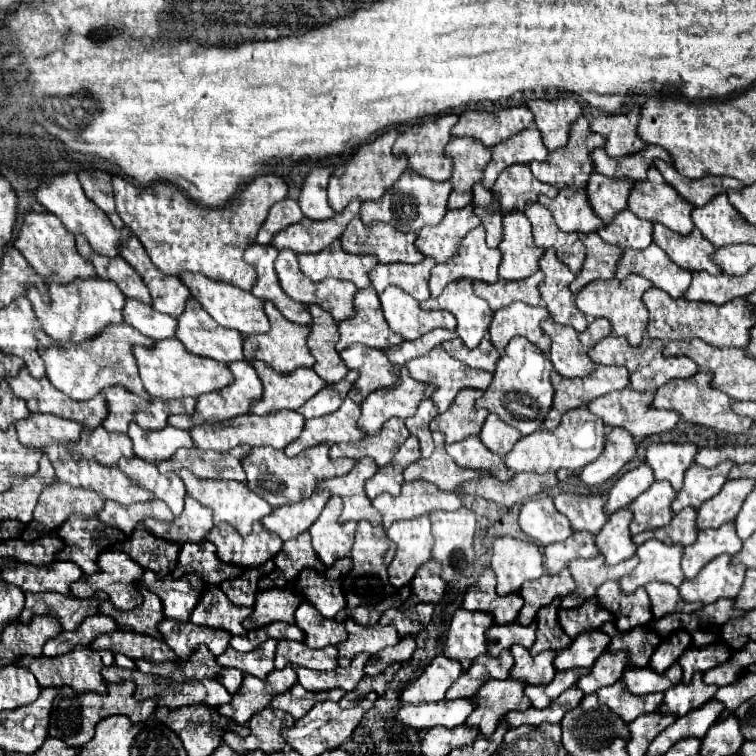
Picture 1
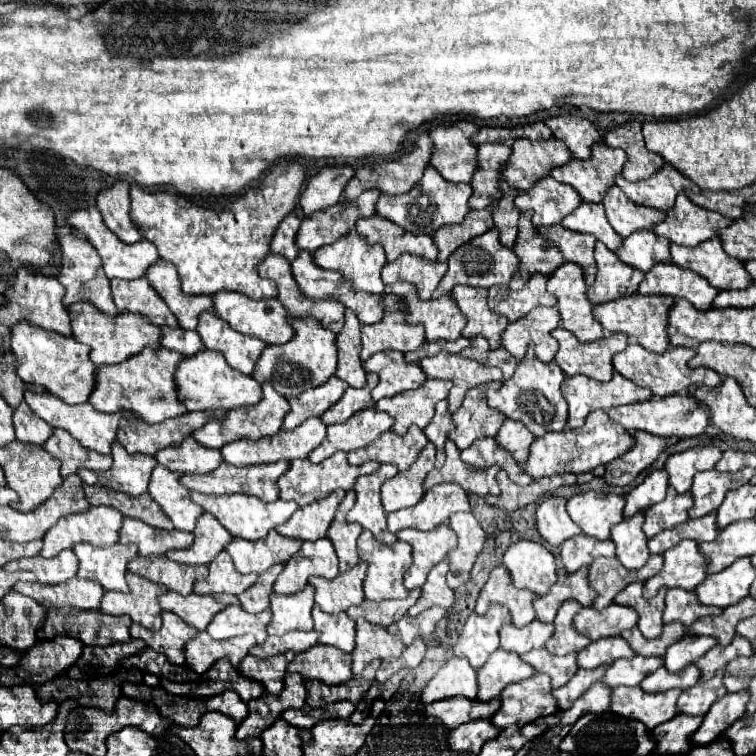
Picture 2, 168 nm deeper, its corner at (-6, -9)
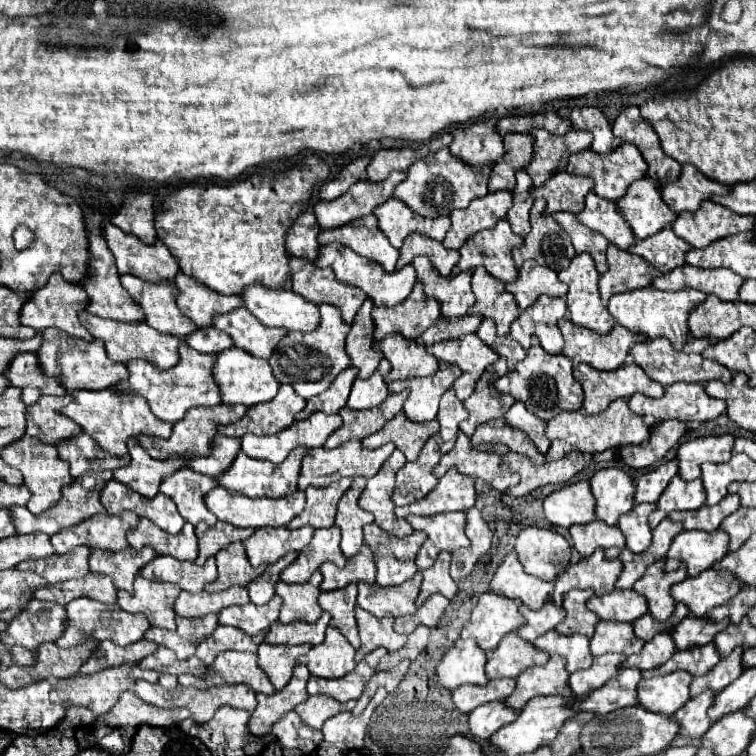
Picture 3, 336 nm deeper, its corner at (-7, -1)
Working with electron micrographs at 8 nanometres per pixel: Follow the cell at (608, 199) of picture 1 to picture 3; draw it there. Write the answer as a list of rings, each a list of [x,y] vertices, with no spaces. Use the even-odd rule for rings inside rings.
[[[647,177],[629,185],[625,197],[619,197],[615,205],[637,239],[657,233],[665,225],[671,225],[677,217],[677,213],[663,203],[657,191],[657,181]]]

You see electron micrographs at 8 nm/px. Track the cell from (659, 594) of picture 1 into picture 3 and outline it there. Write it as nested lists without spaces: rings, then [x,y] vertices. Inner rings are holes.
[[[709,569],[697,577],[687,577],[685,581],[675,583],[671,587],[671,597],[677,603],[685,603],[693,615],[705,617],[707,611],[729,601],[739,589],[741,583],[731,573]]]

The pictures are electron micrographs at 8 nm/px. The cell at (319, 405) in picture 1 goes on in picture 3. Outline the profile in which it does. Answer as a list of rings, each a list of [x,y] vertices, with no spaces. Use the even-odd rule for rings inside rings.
[[[383,359],[377,367],[377,371],[369,377],[369,379],[355,379],[347,407],[349,409],[369,409],[369,407],[377,407],[381,401],[387,399],[389,391],[387,385],[383,381],[383,377],[389,373],[391,365],[387,359]]]

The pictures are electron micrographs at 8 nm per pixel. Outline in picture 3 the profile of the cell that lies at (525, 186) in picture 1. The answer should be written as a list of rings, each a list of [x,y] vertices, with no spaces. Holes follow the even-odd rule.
[[[555,173],[543,187],[533,187],[531,195],[543,197],[547,201],[545,215],[555,211],[569,211],[579,213],[583,209],[585,195],[593,189],[593,181],[589,177],[571,175],[571,173]]]

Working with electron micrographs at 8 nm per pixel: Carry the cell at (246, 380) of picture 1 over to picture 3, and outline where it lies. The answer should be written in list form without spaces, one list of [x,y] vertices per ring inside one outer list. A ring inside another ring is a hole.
[[[281,385],[279,393],[267,401],[249,407],[249,413],[235,421],[233,425],[221,425],[219,433],[227,437],[253,435],[273,435],[287,429],[295,419],[293,415],[305,407],[305,399],[299,397],[291,385]]]

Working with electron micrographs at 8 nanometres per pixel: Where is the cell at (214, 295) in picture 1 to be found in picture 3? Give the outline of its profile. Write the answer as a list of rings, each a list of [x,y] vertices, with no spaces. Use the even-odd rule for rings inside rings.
[[[249,285],[245,293],[239,293],[243,305],[253,317],[257,317],[265,327],[281,327],[287,331],[313,331],[319,323],[317,305],[307,303],[301,295],[287,289],[267,289],[263,285]]]

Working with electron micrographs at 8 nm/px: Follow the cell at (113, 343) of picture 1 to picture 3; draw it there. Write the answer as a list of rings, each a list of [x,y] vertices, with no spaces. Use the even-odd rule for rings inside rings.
[[[185,341],[179,345],[179,361],[173,369],[153,369],[149,361],[129,361],[129,377],[127,381],[121,381],[121,385],[115,385],[117,393],[137,393],[139,397],[145,397],[149,403],[153,415],[157,415],[163,421],[175,423],[179,421],[191,407],[199,405],[219,405],[219,387],[213,381],[211,369],[215,363],[215,355],[199,353],[191,349]]]

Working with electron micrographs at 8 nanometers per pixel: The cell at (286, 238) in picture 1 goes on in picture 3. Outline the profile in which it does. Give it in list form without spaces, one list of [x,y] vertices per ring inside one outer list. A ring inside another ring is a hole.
[[[397,171],[397,173],[391,173],[381,183],[357,181],[357,185],[353,185],[353,189],[349,189],[349,193],[345,193],[345,197],[339,197],[337,201],[319,201],[313,207],[319,229],[321,231],[335,229],[349,221],[369,215],[377,205],[385,203],[391,197],[391,191],[403,179],[405,179],[405,173]]]

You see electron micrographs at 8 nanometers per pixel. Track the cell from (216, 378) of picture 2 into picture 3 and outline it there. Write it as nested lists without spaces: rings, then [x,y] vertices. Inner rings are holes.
[[[229,347],[221,353],[217,353],[213,377],[221,389],[221,403],[225,403],[225,405],[241,403],[245,407],[251,407],[257,403],[265,403],[265,401],[271,401],[279,389],[279,383],[275,381],[269,363],[265,359],[257,359],[237,347]]]

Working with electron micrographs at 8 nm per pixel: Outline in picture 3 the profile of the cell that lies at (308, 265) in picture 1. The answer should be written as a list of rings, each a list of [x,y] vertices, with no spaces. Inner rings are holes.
[[[373,215],[361,217],[337,229],[321,231],[319,243],[341,243],[353,249],[355,253],[379,263],[389,273],[395,269],[395,263],[399,259],[399,251],[389,243],[385,233],[381,233],[381,229],[377,227],[377,219]]]

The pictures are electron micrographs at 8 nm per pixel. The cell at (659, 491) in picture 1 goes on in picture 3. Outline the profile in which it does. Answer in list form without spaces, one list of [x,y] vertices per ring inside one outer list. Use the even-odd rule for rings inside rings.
[[[673,477],[673,481],[659,497],[657,509],[649,515],[649,527],[655,529],[671,511],[699,509],[703,503],[705,503],[705,489],[701,479],[683,481],[681,477]]]

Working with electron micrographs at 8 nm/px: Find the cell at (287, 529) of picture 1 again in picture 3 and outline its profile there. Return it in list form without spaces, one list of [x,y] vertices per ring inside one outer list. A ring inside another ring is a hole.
[[[341,479],[337,483],[331,483],[327,487],[313,487],[307,489],[307,505],[305,509],[289,521],[289,529],[299,529],[305,525],[311,527],[331,527],[335,521],[335,511],[337,511],[337,501],[341,495],[349,489],[351,479]]]

